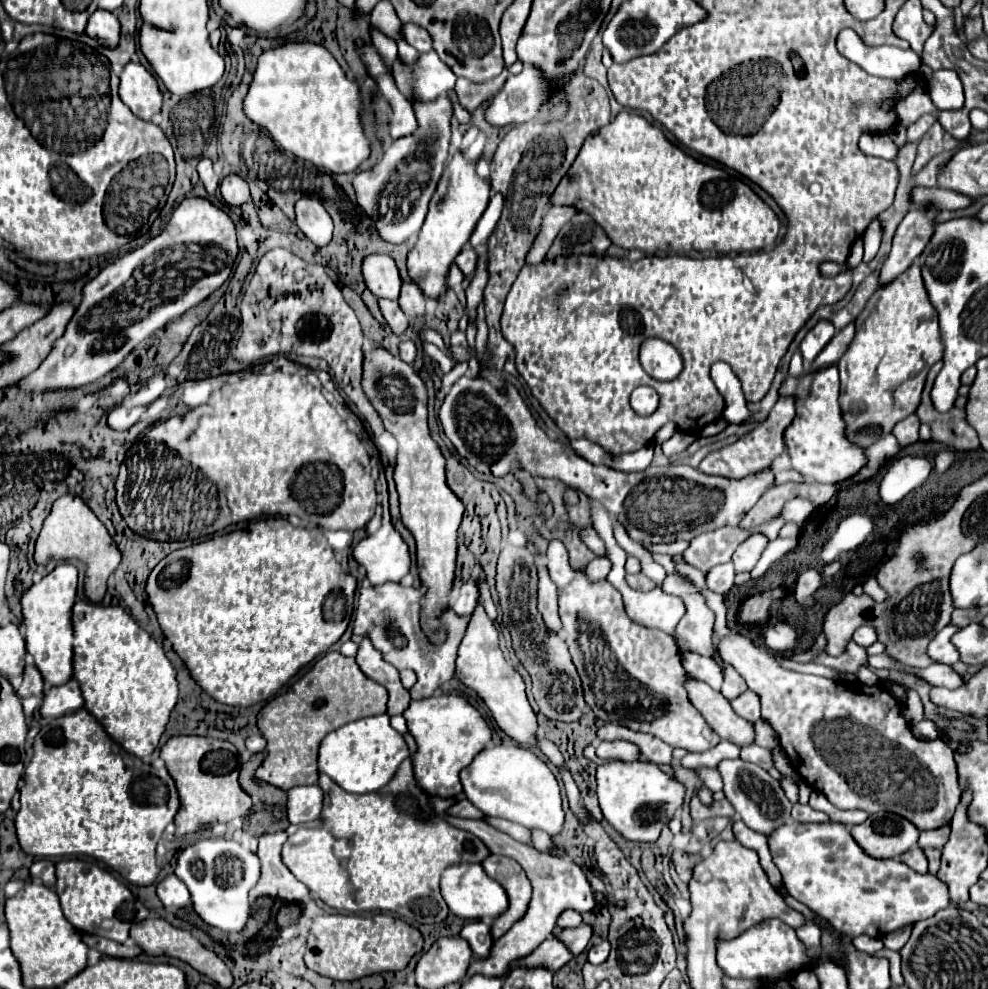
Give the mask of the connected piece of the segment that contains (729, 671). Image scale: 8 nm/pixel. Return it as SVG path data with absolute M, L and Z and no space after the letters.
M719 657L719 663L723 667L723 687L721 687L721 695L731 701L737 695L741 695L743 691L747 691L747 687L745 687L745 681L735 673L735 669L729 663L725 663L721 657Z

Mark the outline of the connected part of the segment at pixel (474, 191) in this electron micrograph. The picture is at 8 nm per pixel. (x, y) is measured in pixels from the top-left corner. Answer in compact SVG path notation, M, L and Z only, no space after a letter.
M455 151L455 155L447 163L447 169L431 197L429 213L419 231L419 239L415 247L409 251L409 259L407 259L409 277L421 287L421 291L429 299L437 299L439 293L443 291L445 277L447 277L451 263L455 261L463 245L469 241L477 221L487 209L487 203L491 197L491 185L487 179L477 175L477 163L479 163L479 157L469 159L467 153Z

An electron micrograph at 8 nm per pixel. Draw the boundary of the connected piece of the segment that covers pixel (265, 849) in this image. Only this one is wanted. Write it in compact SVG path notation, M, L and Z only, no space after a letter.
M287 833L261 835L259 837L259 859L261 859L261 879L253 889L255 897L267 895L285 901L305 901L309 889L295 879L295 875L281 861L281 847Z

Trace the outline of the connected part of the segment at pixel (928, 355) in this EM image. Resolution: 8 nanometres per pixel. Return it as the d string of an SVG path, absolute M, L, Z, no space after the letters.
M913 261L913 265L907 271L897 275L897 279L893 279L891 283L877 287L875 293L869 297L867 305L855 317L855 337L849 343L847 351L843 353L841 361L837 363L841 373L839 405L845 421L845 437L853 445L865 449L877 439L891 433L893 425L899 419L915 413L921 401L921 391L925 385L927 371L931 369L933 363L941 359L941 355L943 355L943 347L941 347L941 337L937 327L937 313L933 311L925 295L919 263Z

